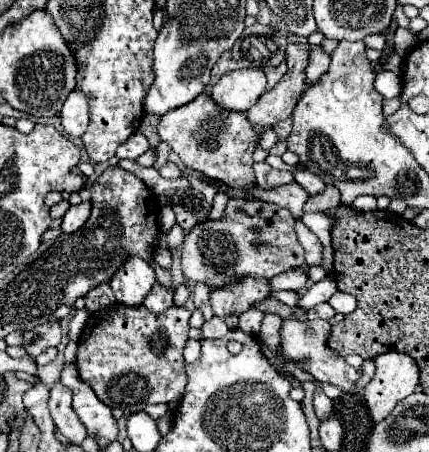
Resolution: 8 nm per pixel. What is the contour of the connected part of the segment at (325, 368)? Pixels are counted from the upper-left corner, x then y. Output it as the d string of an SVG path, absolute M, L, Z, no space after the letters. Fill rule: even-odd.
M283 321L281 325L281 351L293 361L293 363L303 363L303 369L307 373L313 375L313 379L317 381L327 381L327 383L333 383L333 385L339 385L343 387L345 391L349 391L357 379L361 377L361 371L355 369L355 367L349 367L345 363L345 359L329 347L329 333L331 333L331 325L329 321L309 321L309 325L305 321Z

